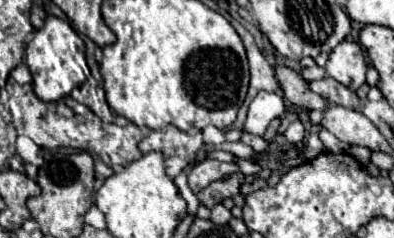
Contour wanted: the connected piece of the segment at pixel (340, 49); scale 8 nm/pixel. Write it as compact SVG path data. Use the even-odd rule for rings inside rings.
M341 41L329 55L329 61L325 63L327 77L347 85L349 89L357 91L365 83L365 71L367 71L367 57L359 43Z

